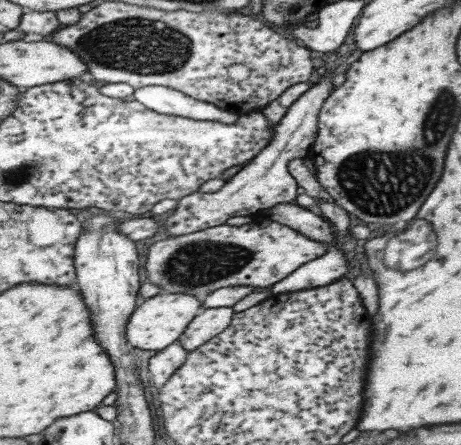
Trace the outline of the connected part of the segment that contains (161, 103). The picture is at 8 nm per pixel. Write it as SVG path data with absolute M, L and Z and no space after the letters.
M150 83L150 87L136 89L132 93L132 99L160 115L174 115L182 119L194 119L194 121L214 121L214 123L226 123L226 125L232 125L234 121L238 121L238 113L224 111L212 103L196 101L170 87L160 87L158 83Z

